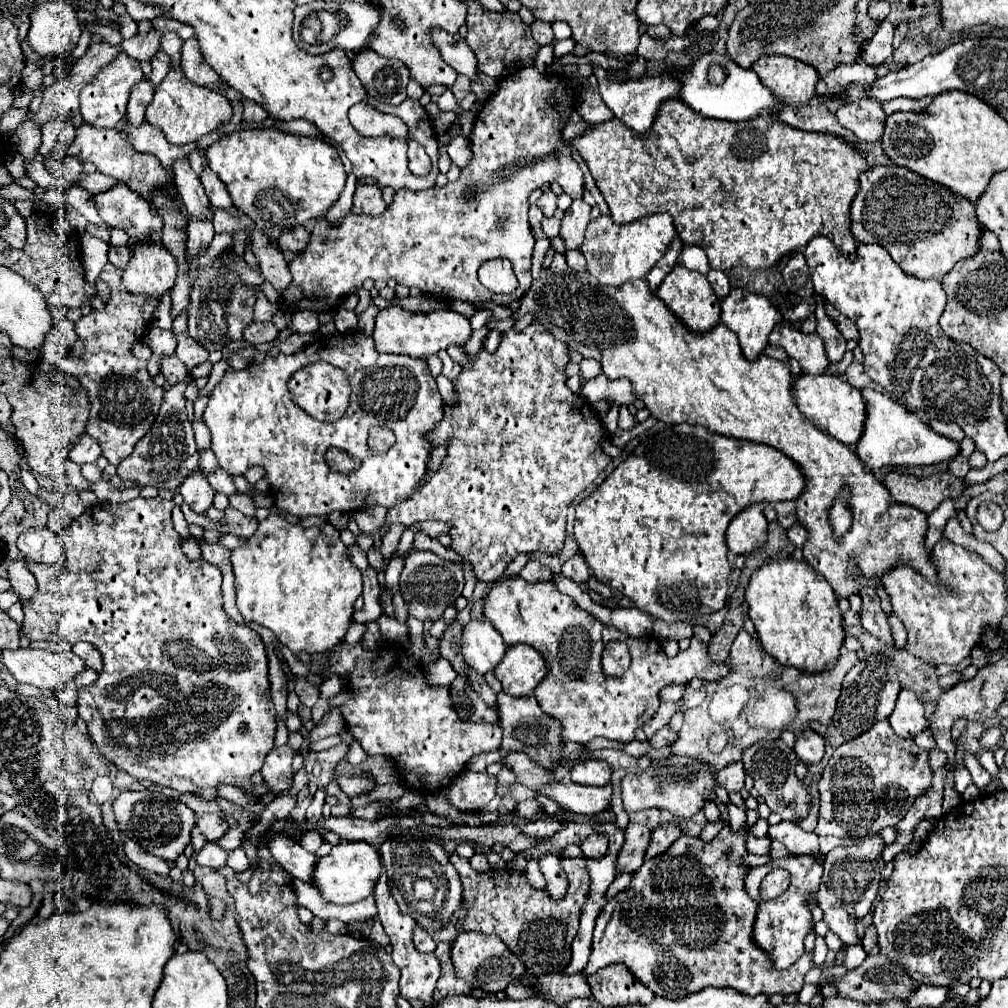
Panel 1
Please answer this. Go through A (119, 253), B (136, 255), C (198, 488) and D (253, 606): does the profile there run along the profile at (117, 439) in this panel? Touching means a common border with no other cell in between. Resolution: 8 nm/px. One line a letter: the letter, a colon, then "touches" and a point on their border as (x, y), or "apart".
A: touches (115, 264)
B: touches (134, 293)
C: apart
D: apart

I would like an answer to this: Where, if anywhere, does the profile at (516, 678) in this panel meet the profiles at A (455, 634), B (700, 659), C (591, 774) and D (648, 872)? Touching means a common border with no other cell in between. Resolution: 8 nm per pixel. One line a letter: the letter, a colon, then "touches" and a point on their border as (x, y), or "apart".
A: apart
B: touches (541, 655)
C: apart
D: apart

